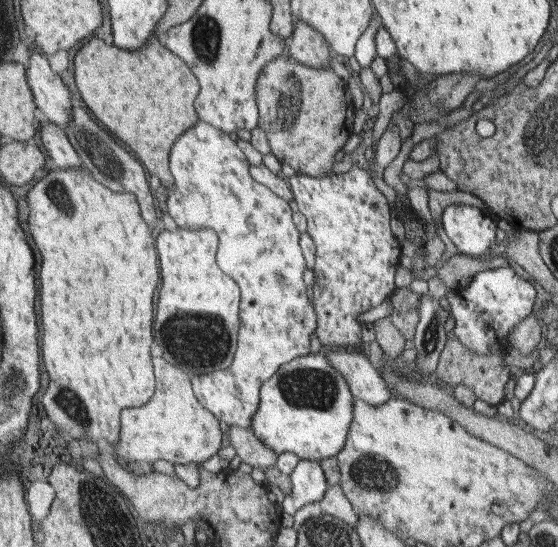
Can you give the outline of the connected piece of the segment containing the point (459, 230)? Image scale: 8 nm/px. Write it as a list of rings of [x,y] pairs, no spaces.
[[[451,204],[443,210],[441,223],[459,252],[481,259],[492,254],[497,221],[488,211]]]

